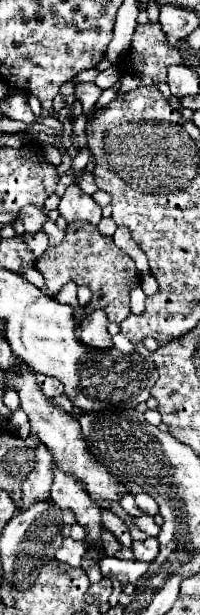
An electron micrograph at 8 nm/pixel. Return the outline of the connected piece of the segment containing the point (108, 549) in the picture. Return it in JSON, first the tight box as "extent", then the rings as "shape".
{"extent":[101,531,121,557],"shape":[[[103,531],[101,541],[103,541],[103,555],[105,555],[105,557],[113,557],[113,555],[121,549],[121,543],[119,543],[119,541],[113,537],[113,533],[109,533],[109,531]]]}

